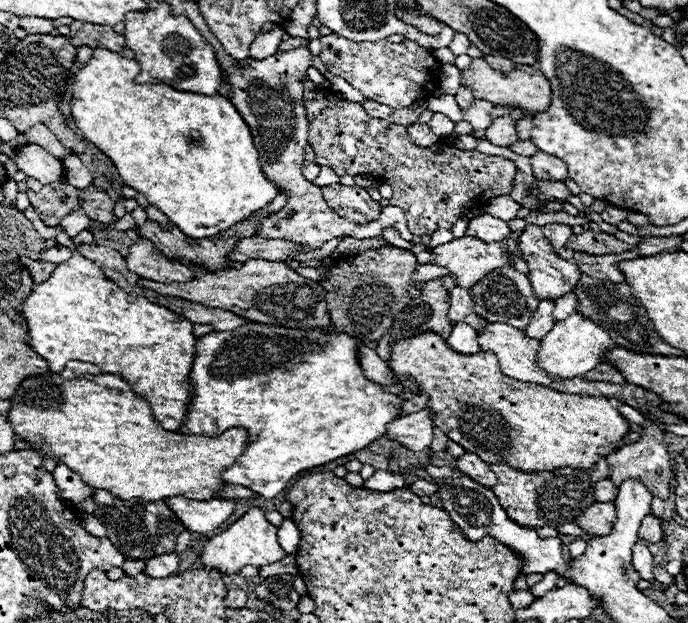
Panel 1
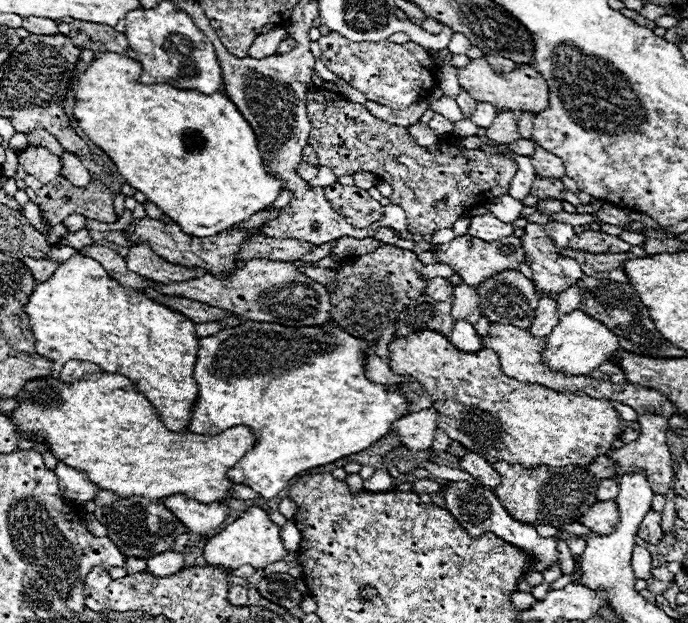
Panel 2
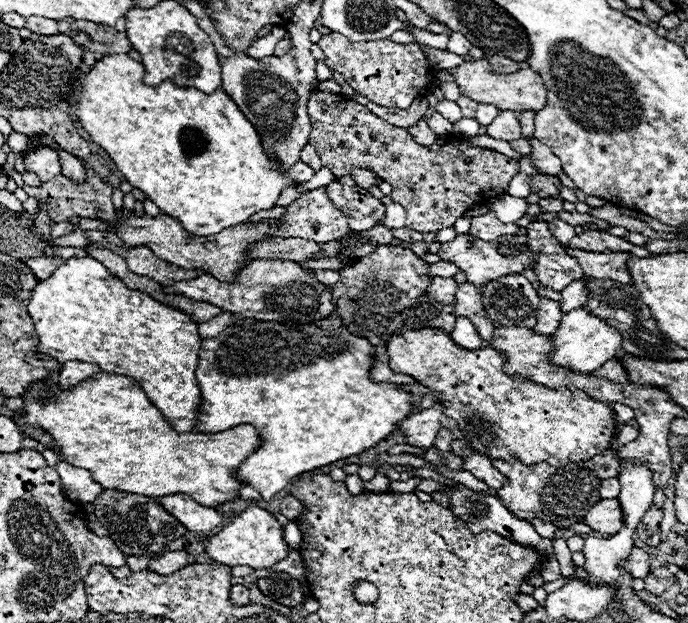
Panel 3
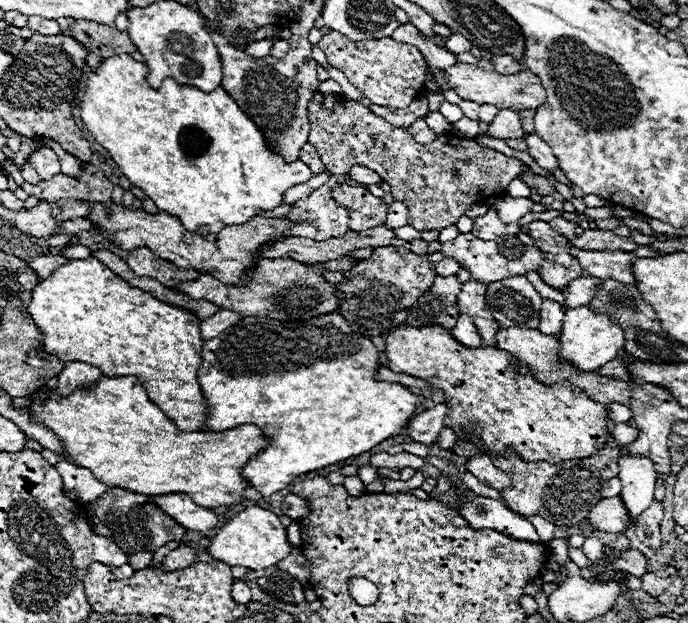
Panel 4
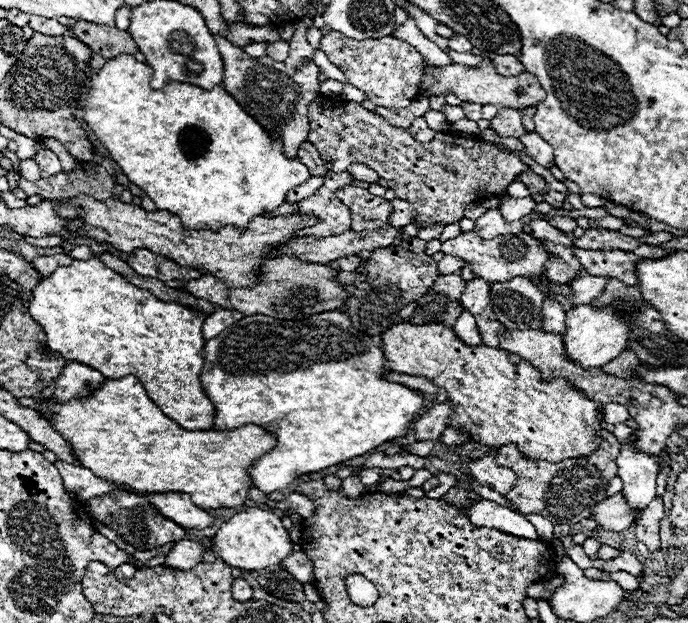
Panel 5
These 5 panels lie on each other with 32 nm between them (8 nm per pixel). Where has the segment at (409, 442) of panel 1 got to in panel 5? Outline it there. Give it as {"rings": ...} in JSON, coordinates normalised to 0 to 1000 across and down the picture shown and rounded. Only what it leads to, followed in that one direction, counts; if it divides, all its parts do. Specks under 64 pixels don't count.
{"rings":[[[645,645],[645,648],[634,648],[625,658],[619,658],[616,665],[610,665],[602,677],[599,677],[599,697],[605,700],[605,706],[637,706],[640,697],[648,690],[648,671],[657,665],[657,648]]]}

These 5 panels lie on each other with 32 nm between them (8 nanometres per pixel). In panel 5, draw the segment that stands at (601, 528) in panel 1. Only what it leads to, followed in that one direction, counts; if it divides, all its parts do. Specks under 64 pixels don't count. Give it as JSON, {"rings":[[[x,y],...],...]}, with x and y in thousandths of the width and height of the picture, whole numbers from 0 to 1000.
{"rings":[[[895,793],[895,799],[881,799],[872,806],[872,812],[860,815],[860,835],[884,854],[904,854],[927,831],[922,819],[913,815],[904,793]]]}

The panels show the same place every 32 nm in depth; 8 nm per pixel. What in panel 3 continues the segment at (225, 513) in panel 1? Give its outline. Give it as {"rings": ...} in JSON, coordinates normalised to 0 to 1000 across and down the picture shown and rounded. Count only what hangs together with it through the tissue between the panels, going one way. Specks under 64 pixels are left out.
{"rings":[[[270,793],[238,796],[238,799],[230,799],[230,806],[276,854],[311,851],[326,835],[323,822],[314,812],[294,812]]]}

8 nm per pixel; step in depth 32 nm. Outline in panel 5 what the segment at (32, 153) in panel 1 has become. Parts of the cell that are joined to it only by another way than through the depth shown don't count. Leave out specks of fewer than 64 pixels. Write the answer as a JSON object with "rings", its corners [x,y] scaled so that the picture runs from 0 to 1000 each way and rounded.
{"rings":[[[67,238],[55,241],[49,257],[58,266],[58,283],[61,286],[73,286],[73,283],[78,283],[78,279],[84,279],[90,273],[87,257],[84,257],[84,250],[76,241],[67,241]]]}

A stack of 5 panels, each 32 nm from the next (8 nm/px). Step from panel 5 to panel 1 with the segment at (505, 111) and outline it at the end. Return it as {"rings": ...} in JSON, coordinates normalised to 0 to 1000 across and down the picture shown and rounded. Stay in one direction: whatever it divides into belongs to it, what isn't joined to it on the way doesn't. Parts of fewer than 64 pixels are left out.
{"rings":[[[724,189],[721,196],[715,196],[712,205],[706,209],[706,225],[712,225],[718,234],[744,234],[747,228],[753,228],[750,205],[747,205],[744,193]]]}

